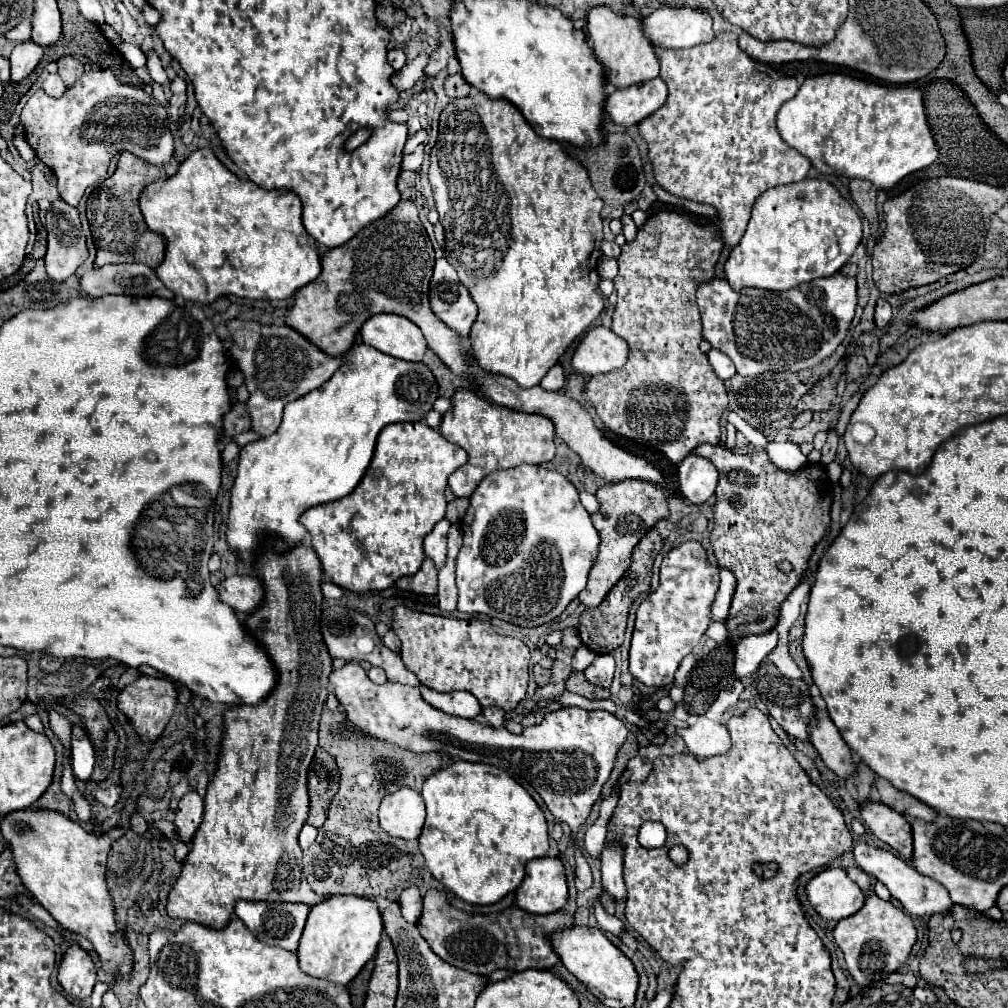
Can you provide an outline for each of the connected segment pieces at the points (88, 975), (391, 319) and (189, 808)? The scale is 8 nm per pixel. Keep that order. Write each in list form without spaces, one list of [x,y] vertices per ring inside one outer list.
[[[72,944],[66,950],[58,968],[58,982],[66,994],[78,1000],[90,998],[96,984],[96,968],[88,952],[82,950],[78,944]]]
[[[396,314],[368,318],[360,330],[360,340],[388,356],[410,362],[420,362],[428,348],[418,326]]]
[[[188,792],[178,802],[174,826],[176,826],[176,838],[180,842],[190,844],[194,832],[198,830],[198,826],[202,822],[202,814],[204,814],[204,802],[196,792]]]

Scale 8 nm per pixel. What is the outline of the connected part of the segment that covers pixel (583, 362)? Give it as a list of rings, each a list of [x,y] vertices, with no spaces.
[[[596,326],[590,328],[580,340],[572,356],[572,366],[576,372],[584,376],[594,376],[622,368],[626,364],[626,358],[628,358],[626,340],[614,334],[610,328]]]

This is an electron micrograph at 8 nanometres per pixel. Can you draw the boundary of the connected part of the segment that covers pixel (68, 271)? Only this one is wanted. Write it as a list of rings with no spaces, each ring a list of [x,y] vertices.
[[[64,200],[52,202],[52,208],[46,214],[48,230],[48,252],[46,272],[52,280],[64,282],[84,264],[88,258],[86,238],[78,218],[78,210]]]

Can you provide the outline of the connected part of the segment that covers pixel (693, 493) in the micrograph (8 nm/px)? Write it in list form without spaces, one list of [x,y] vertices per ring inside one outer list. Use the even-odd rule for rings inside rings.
[[[692,452],[682,460],[678,468],[678,478],[684,498],[692,504],[704,504],[716,490],[718,468],[708,458]]]

